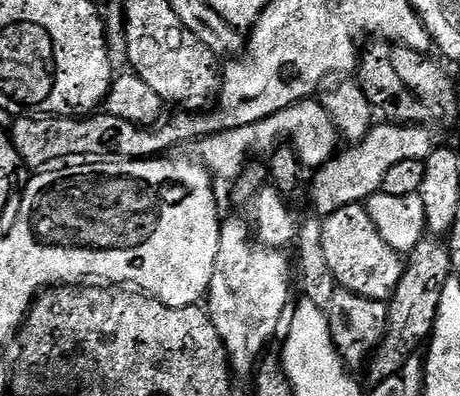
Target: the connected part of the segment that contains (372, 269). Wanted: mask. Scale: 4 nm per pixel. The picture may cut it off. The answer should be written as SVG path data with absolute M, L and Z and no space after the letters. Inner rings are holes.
M365 204L345 205L321 218L324 256L339 286L368 299L389 302L402 278L403 254L397 253L376 231Z

